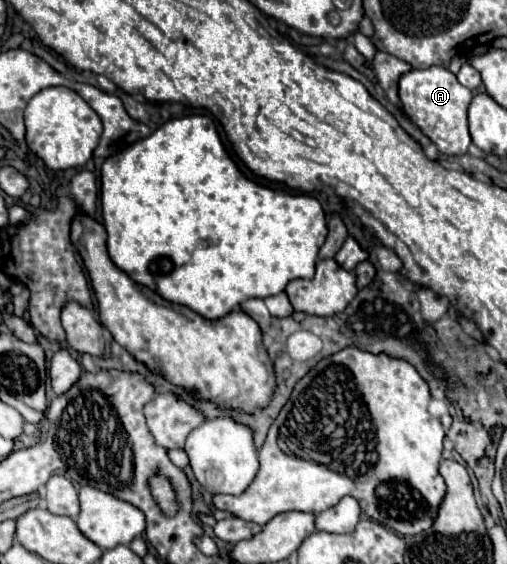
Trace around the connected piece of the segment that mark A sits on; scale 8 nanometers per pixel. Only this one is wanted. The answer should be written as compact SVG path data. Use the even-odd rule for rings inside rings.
M428 67L428 69L412 69L400 79L400 101L406 117L414 121L424 135L438 145L444 155L464 155L470 147L468 119L466 111L474 97L470 89L458 83L456 75L452 75L446 67Z

